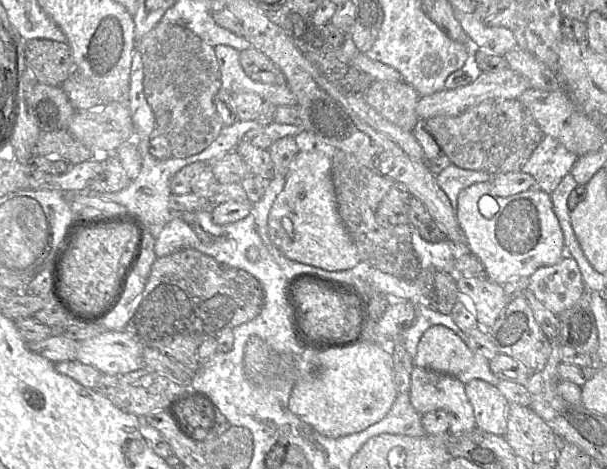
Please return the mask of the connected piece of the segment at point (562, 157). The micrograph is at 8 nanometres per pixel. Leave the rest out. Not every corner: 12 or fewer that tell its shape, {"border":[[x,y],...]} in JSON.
{"border":[[544,135],[520,172],[549,195],[578,157]]}

